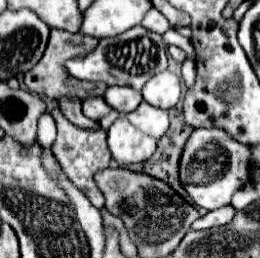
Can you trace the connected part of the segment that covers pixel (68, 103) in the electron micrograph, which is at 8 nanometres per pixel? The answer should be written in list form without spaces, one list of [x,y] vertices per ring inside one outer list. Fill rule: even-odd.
[[[62,98],[62,100],[58,100],[58,102],[60,102],[62,114],[64,114],[74,126],[92,128],[92,130],[98,130],[98,128],[100,128],[98,122],[92,122],[90,118],[86,118],[86,116],[82,114],[82,106],[80,106],[80,100],[78,100],[78,98]]]

